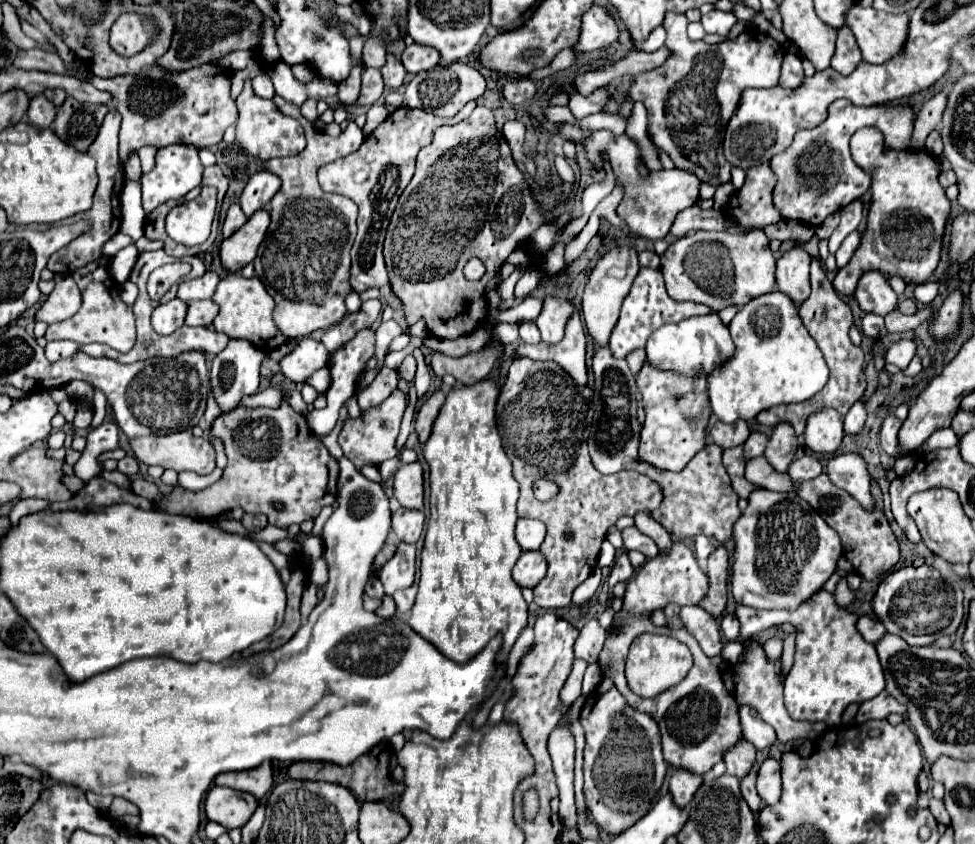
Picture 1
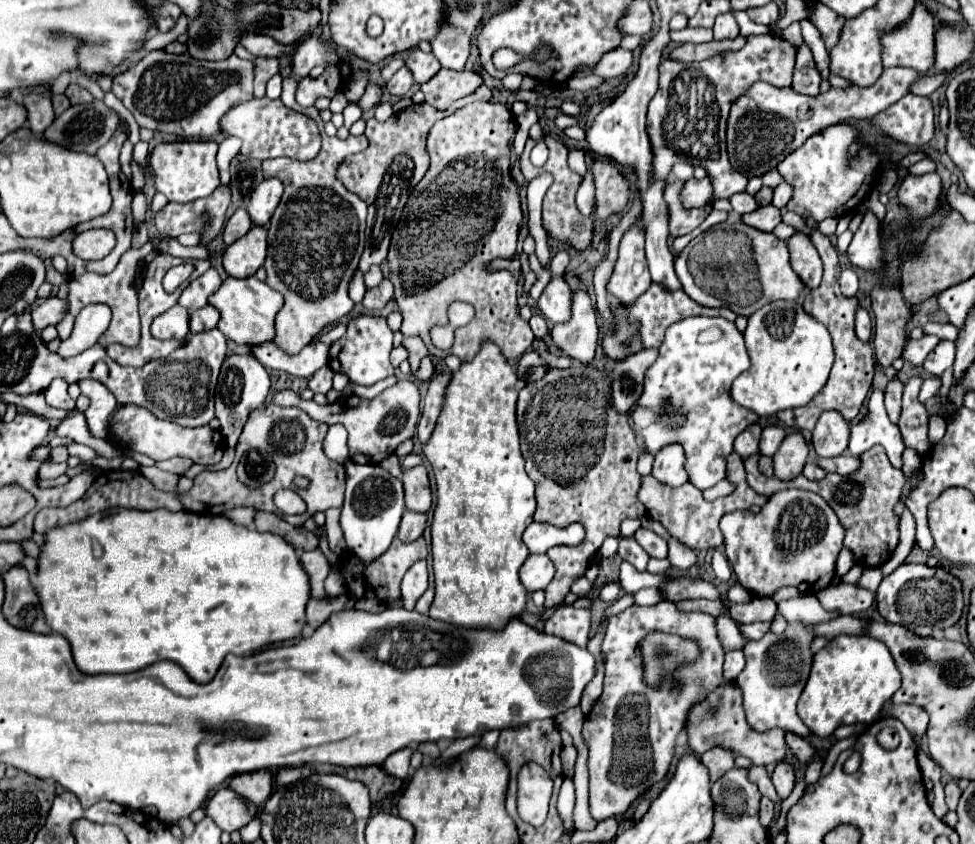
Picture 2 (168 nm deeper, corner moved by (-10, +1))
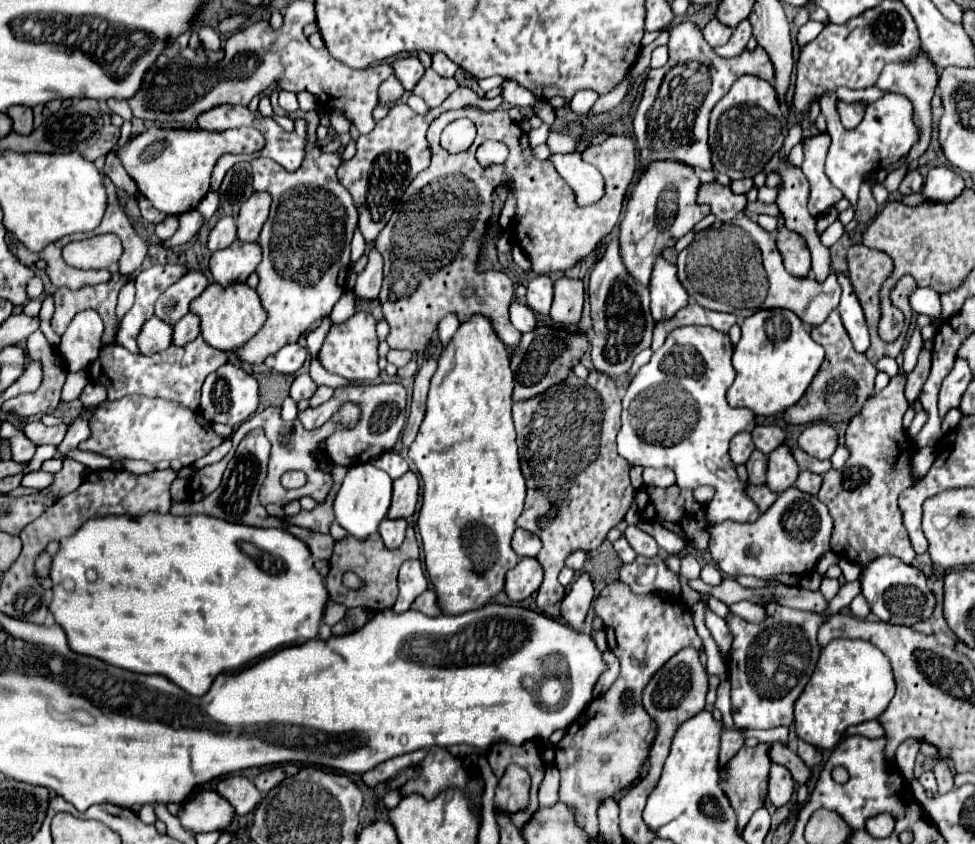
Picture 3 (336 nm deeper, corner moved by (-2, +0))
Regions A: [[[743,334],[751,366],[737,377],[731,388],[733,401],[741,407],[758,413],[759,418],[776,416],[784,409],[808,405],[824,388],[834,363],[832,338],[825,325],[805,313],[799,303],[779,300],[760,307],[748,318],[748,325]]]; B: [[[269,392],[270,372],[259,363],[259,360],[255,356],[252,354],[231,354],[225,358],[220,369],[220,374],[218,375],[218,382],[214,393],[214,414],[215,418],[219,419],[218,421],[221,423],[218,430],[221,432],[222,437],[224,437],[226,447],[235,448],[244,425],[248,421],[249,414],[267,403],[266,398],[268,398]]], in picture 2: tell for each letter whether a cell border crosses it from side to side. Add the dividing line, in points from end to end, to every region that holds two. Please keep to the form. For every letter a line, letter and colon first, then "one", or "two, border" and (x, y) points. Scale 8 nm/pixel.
A: one
B: one

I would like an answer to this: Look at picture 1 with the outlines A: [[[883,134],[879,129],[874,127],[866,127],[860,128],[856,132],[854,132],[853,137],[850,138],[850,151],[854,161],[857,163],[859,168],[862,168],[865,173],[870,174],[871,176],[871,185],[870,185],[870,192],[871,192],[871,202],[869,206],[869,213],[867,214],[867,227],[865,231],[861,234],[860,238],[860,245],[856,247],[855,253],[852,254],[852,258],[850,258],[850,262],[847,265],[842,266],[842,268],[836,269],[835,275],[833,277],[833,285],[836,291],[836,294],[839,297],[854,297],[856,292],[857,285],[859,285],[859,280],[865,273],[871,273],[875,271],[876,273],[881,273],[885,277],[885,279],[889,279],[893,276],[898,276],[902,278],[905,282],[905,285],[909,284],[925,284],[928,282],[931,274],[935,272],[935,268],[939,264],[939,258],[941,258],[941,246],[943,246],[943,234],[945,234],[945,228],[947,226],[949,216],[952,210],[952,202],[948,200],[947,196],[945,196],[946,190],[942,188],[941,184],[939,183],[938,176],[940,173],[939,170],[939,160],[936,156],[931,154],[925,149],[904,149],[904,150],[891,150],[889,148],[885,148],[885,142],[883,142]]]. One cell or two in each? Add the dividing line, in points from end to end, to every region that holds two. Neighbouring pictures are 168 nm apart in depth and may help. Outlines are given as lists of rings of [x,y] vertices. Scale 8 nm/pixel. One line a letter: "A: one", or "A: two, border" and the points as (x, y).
A: one

